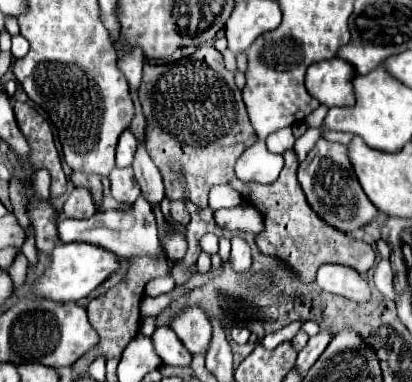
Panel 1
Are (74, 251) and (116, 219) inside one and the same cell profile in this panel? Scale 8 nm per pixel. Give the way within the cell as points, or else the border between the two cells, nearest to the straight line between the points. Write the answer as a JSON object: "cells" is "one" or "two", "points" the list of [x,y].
{"cells":"two","points":[[62,243],[88,242],[114,252],[120,259],[120,271],[96,288],[90,296]]}

